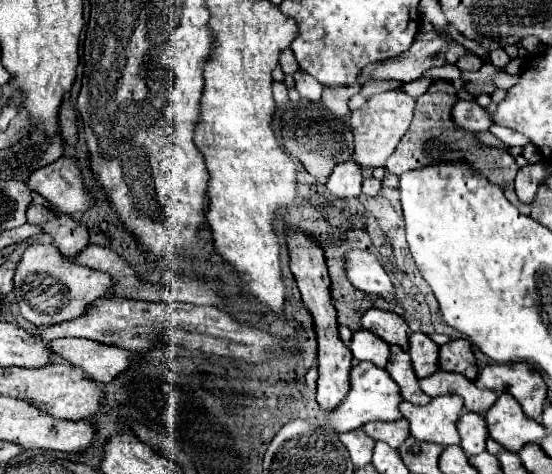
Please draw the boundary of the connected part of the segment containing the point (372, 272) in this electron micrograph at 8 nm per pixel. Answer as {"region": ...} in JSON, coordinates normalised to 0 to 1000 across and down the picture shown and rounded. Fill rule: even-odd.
{"region":[[[634,527],[623,536],[623,565],[630,574],[630,591],[641,608],[663,620],[714,620],[714,603],[699,570],[688,561],[685,544],[659,527]]]}

